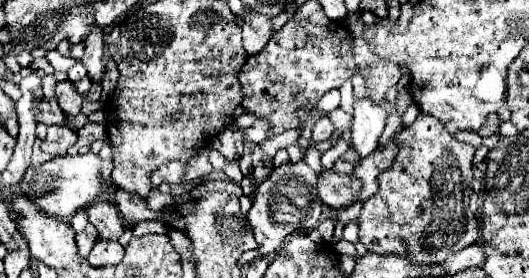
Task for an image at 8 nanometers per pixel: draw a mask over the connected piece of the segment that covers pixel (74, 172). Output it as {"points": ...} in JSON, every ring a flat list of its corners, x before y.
{"points":[[95,153,87,155,67,155,59,157,55,161,43,163,41,167,29,167,23,181,19,183,17,193,31,199,39,211,57,217,57,219,69,219,77,211,85,209,93,199,101,195,101,157]]}

